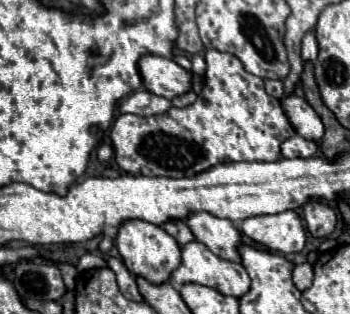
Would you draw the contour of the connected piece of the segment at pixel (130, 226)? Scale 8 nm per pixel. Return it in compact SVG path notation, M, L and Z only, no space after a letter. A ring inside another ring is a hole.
M125 221L119 227L115 243L129 273L135 277L147 279L153 285L161 285L169 281L171 271L177 269L181 263L181 247L177 245L177 241L165 229L145 223L145 221Z

